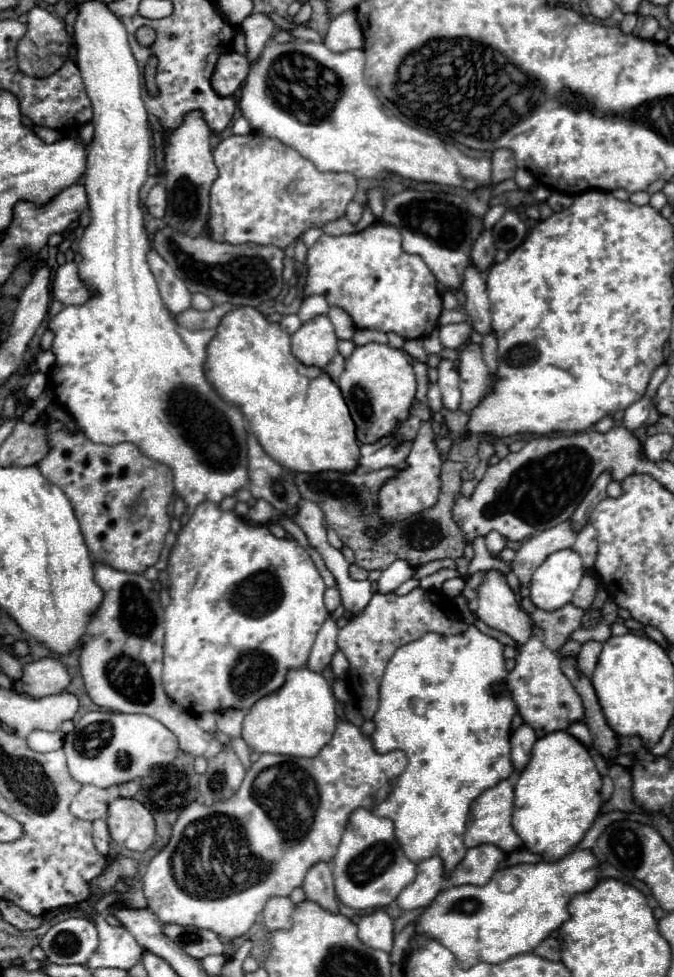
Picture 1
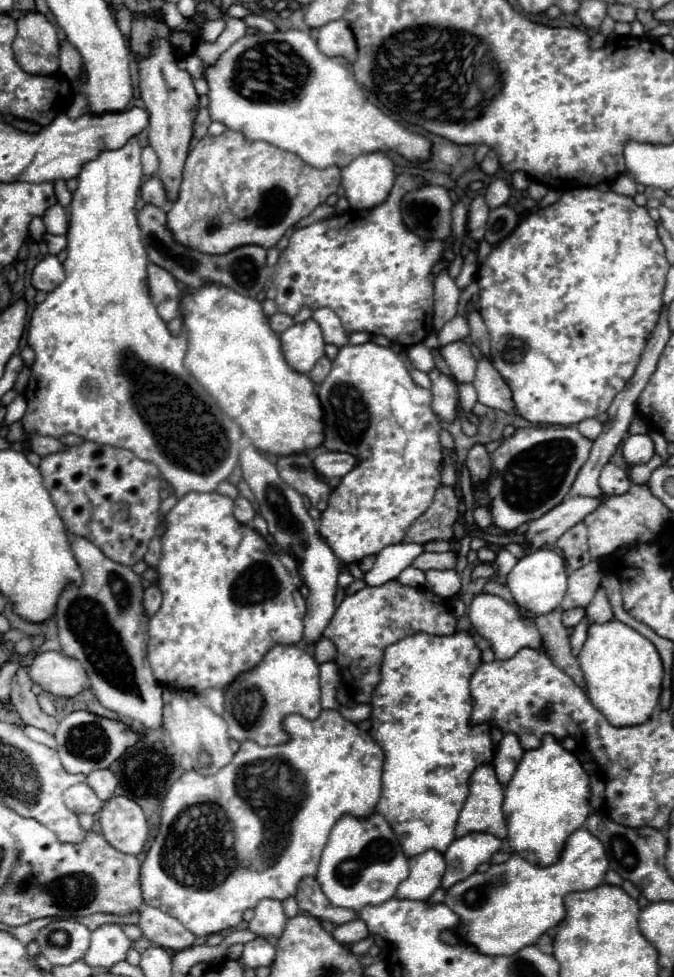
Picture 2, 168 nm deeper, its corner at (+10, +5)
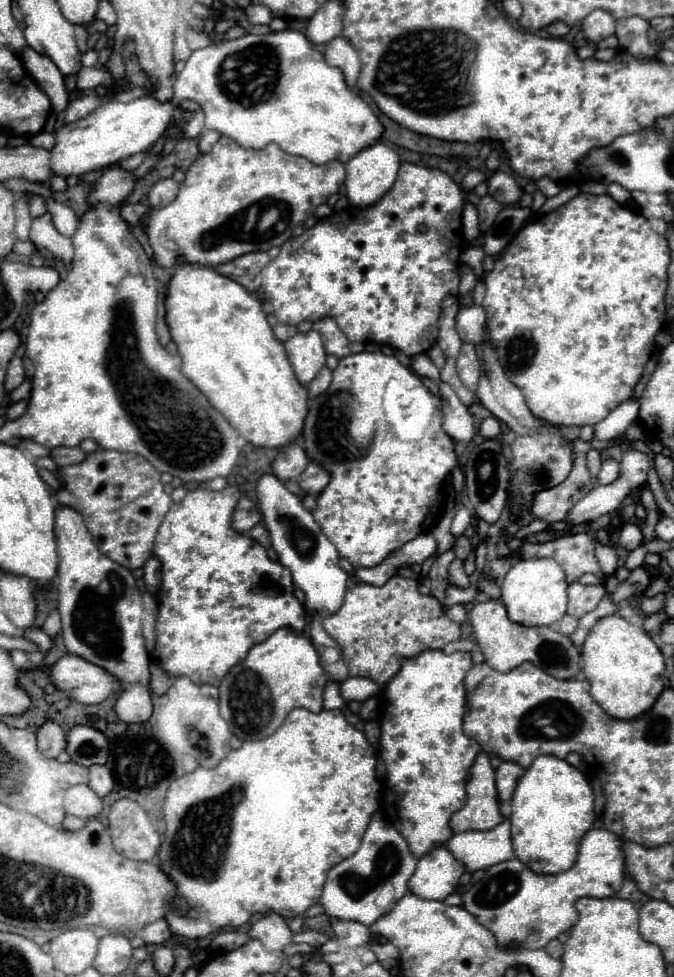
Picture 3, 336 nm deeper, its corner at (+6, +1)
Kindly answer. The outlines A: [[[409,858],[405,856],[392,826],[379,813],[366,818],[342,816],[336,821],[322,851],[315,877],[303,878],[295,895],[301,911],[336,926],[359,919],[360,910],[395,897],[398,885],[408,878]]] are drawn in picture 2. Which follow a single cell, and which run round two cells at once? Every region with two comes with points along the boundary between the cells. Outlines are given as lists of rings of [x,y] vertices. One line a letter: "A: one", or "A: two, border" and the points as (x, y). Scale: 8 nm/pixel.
A: two, border (315, 877), (322, 893), (333, 905), (347, 907), (357, 913)

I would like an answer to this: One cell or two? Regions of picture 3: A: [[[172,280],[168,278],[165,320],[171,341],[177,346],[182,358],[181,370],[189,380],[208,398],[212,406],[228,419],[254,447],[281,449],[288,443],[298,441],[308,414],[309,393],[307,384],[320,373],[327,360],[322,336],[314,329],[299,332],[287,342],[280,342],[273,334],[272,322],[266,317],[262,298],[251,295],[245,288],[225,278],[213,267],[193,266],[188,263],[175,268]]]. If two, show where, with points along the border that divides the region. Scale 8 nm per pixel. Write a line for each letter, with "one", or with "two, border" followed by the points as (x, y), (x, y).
A: two, border (283, 342), (287, 360), (295, 377), (306, 386)

